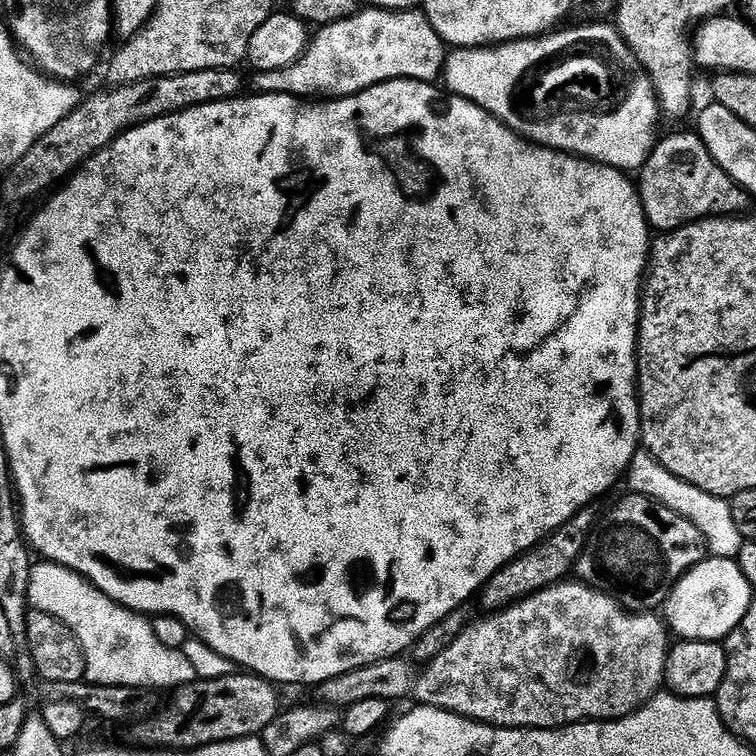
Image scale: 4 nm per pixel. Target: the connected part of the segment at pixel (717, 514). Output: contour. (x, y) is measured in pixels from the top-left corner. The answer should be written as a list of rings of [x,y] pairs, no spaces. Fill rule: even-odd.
[[[637,450],[634,458],[630,462],[626,473],[626,481],[633,493],[638,496],[649,496],[654,502],[658,502],[662,506],[666,506],[670,510],[674,510],[674,514],[678,514],[682,518],[686,518],[686,522],[690,522],[702,534],[707,551],[718,560],[736,560],[740,555],[742,546],[746,543],[744,536],[738,530],[738,526],[734,526],[734,514],[732,513],[732,505],[723,496],[715,496],[714,494],[706,494],[706,490],[698,490],[698,486],[694,486],[690,482],[686,482],[682,478],[678,478],[678,474],[670,474],[670,470],[666,470],[666,466],[662,466],[662,462],[658,462],[652,458],[648,452]],[[656,484],[669,484],[674,491],[680,492],[677,500],[671,500],[662,489],[656,488]]]

